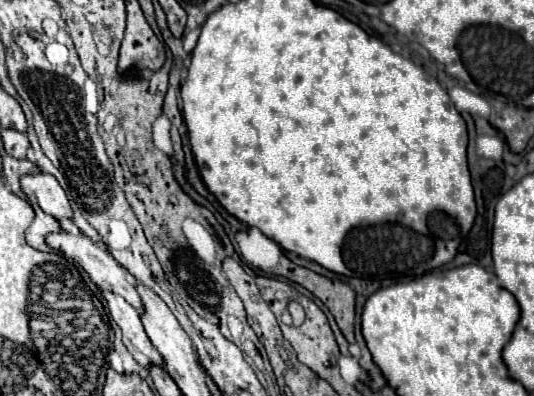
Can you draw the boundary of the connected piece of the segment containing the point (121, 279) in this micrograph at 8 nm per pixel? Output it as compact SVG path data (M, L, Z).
M70 232L48 234L46 242L48 242L54 250L62 252L66 258L72 258L80 268L84 268L86 274L88 274L102 290L108 290L108 292L114 292L114 294L122 296L122 298L124 298L126 302L130 302L140 314L144 312L144 304L142 304L140 294L136 292L136 286L134 286L134 284L136 284L134 276L132 276L126 268L122 268L122 266L112 258L112 254L110 254L106 248L94 244L94 242L92 242L90 238L86 238L86 236L74 236L74 234L70 234Z

